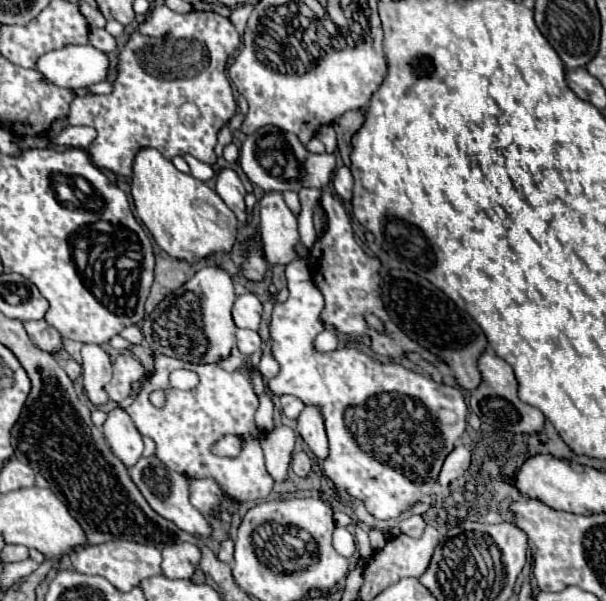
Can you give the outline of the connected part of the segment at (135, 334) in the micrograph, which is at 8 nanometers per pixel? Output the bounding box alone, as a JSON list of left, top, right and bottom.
[119,325,144,344]

